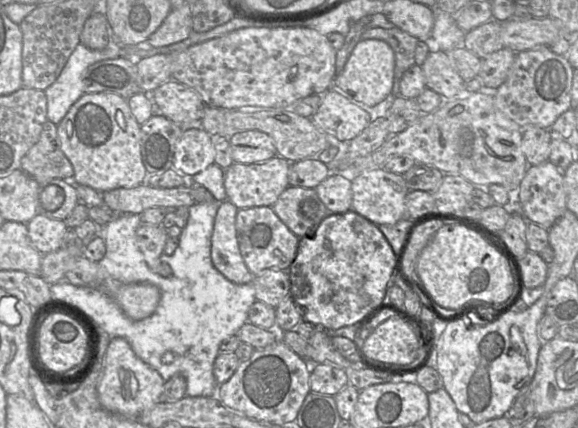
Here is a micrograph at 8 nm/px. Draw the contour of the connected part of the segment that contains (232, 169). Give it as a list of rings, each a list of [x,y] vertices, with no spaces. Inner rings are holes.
[[[278,155],[260,163],[233,163],[224,170],[226,200],[233,203],[238,209],[262,206],[272,207],[281,193],[289,187],[288,174],[290,166],[289,161]]]

